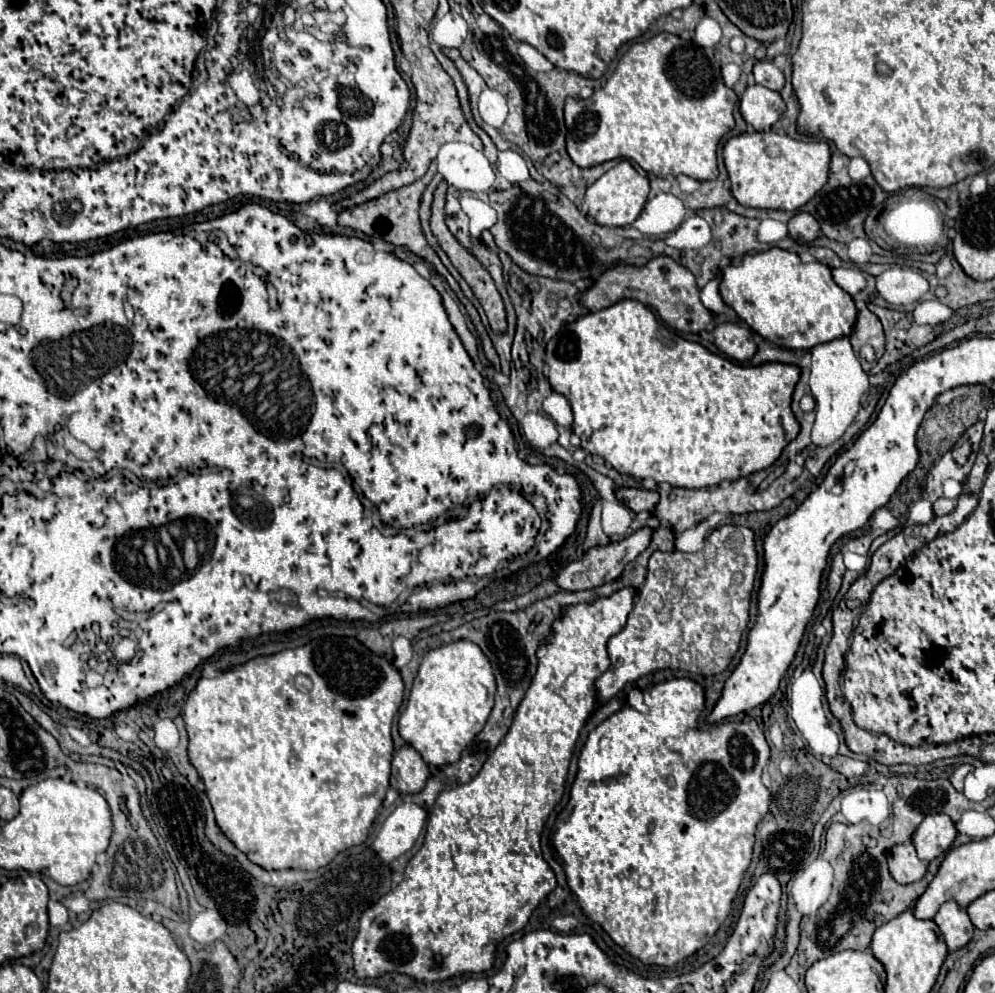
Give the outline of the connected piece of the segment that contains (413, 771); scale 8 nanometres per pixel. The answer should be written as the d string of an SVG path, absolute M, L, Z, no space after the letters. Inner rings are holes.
M406 744L394 752L390 786L398 788L402 794L420 792L428 776L430 776L428 764L420 758L420 754L412 746Z

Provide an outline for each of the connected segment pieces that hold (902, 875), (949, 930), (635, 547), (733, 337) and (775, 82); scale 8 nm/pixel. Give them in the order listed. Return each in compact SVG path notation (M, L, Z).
M912 842L898 844L888 854L890 874L898 884L912 884L924 878L928 866L916 856L916 848Z
M954 900L952 902L944 902L944 906L940 906L940 910L934 916L934 922L942 930L950 952L966 946L970 942L970 938L974 936L974 930L976 930L972 926L970 918L968 918L966 908L962 908Z
M644 526L644 528L636 530L636 532L632 532L630 536L626 536L624 540L620 540L620 542L610 542L610 544L606 544L606 546L594 546L594 548L590 548L582 560L568 564L568 566L558 574L556 584L558 584L562 590L572 590L572 592L574 592L574 590L596 588L596 586L602 586L602 584L606 584L606 582L616 580L616 578L622 574L624 566L626 566L628 562L632 562L640 552L644 552L644 550L650 546L652 534L654 534L654 528Z
M720 324L714 330L714 338L716 338L718 350L724 352L728 358L738 360L738 362L750 360L758 350L758 338L746 326Z
M762 60L754 66L754 80L758 84L762 84L770 90L778 90L778 92L784 88L784 82L786 82L784 72L780 68L776 68L772 64L772 60Z

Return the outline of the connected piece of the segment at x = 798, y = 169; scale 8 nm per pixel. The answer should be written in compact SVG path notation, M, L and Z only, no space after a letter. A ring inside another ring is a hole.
M774 130L740 134L726 142L724 164L732 182L732 194L742 206L750 208L774 208L774 210L796 210L804 206L814 194L828 182L830 170L830 146L826 142L802 142ZM766 146L780 146L782 154L770 158Z

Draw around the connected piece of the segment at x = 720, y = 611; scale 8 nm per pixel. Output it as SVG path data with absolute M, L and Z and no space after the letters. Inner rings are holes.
M726 524L708 534L706 544L700 552L660 552L656 550L648 562L648 576L644 586L638 590L632 612L628 614L626 626L608 640L610 668L596 680L598 700L606 702L616 696L626 684L658 670L682 670L690 674L720 674L728 668L734 654L738 652L742 632L748 626L750 614L750 592L758 572L758 552L754 532L746 526Z

